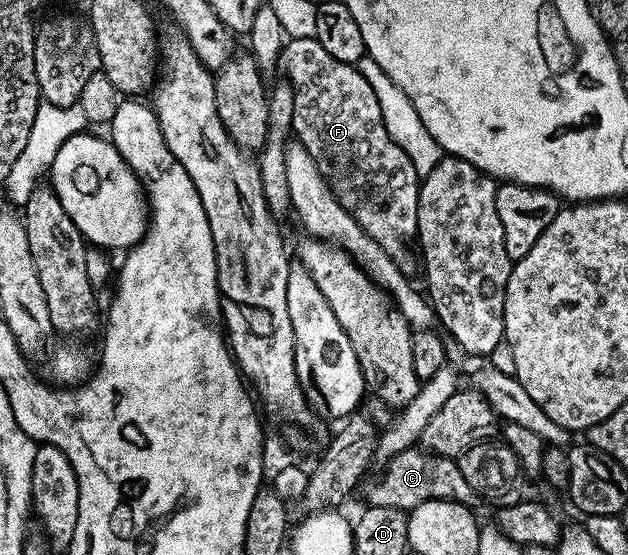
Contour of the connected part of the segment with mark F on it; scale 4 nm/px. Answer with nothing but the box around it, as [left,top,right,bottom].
[280,37,421,274]

